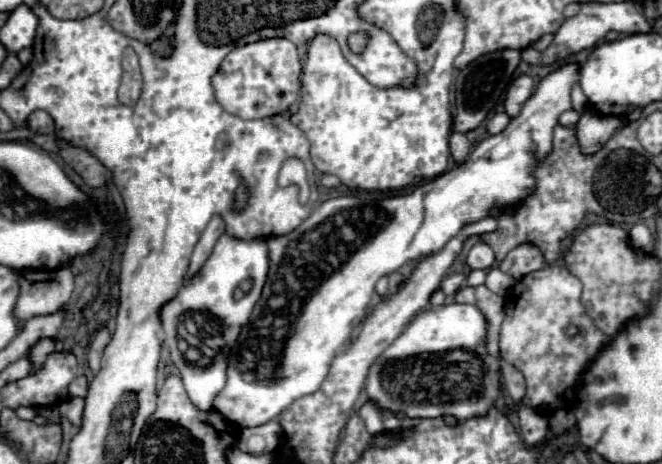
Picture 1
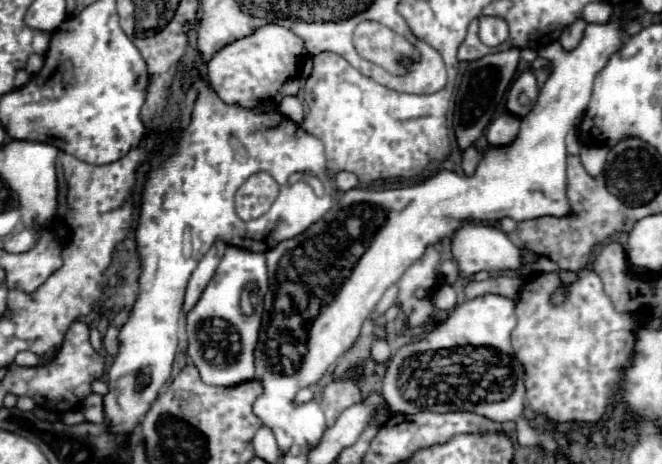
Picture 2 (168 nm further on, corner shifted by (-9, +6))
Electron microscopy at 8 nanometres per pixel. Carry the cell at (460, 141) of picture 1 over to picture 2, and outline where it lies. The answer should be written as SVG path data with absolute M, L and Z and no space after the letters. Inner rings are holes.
M470 146L468 150L464 150L464 154L462 154L462 170L464 170L466 176L472 176L476 172L478 162L480 162L480 154L476 152L474 146Z

